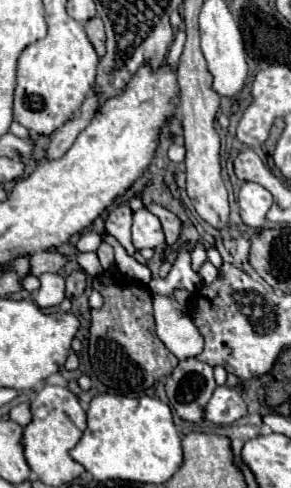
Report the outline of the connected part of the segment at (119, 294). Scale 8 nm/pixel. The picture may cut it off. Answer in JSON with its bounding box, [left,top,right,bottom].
[89,278,179,396]

